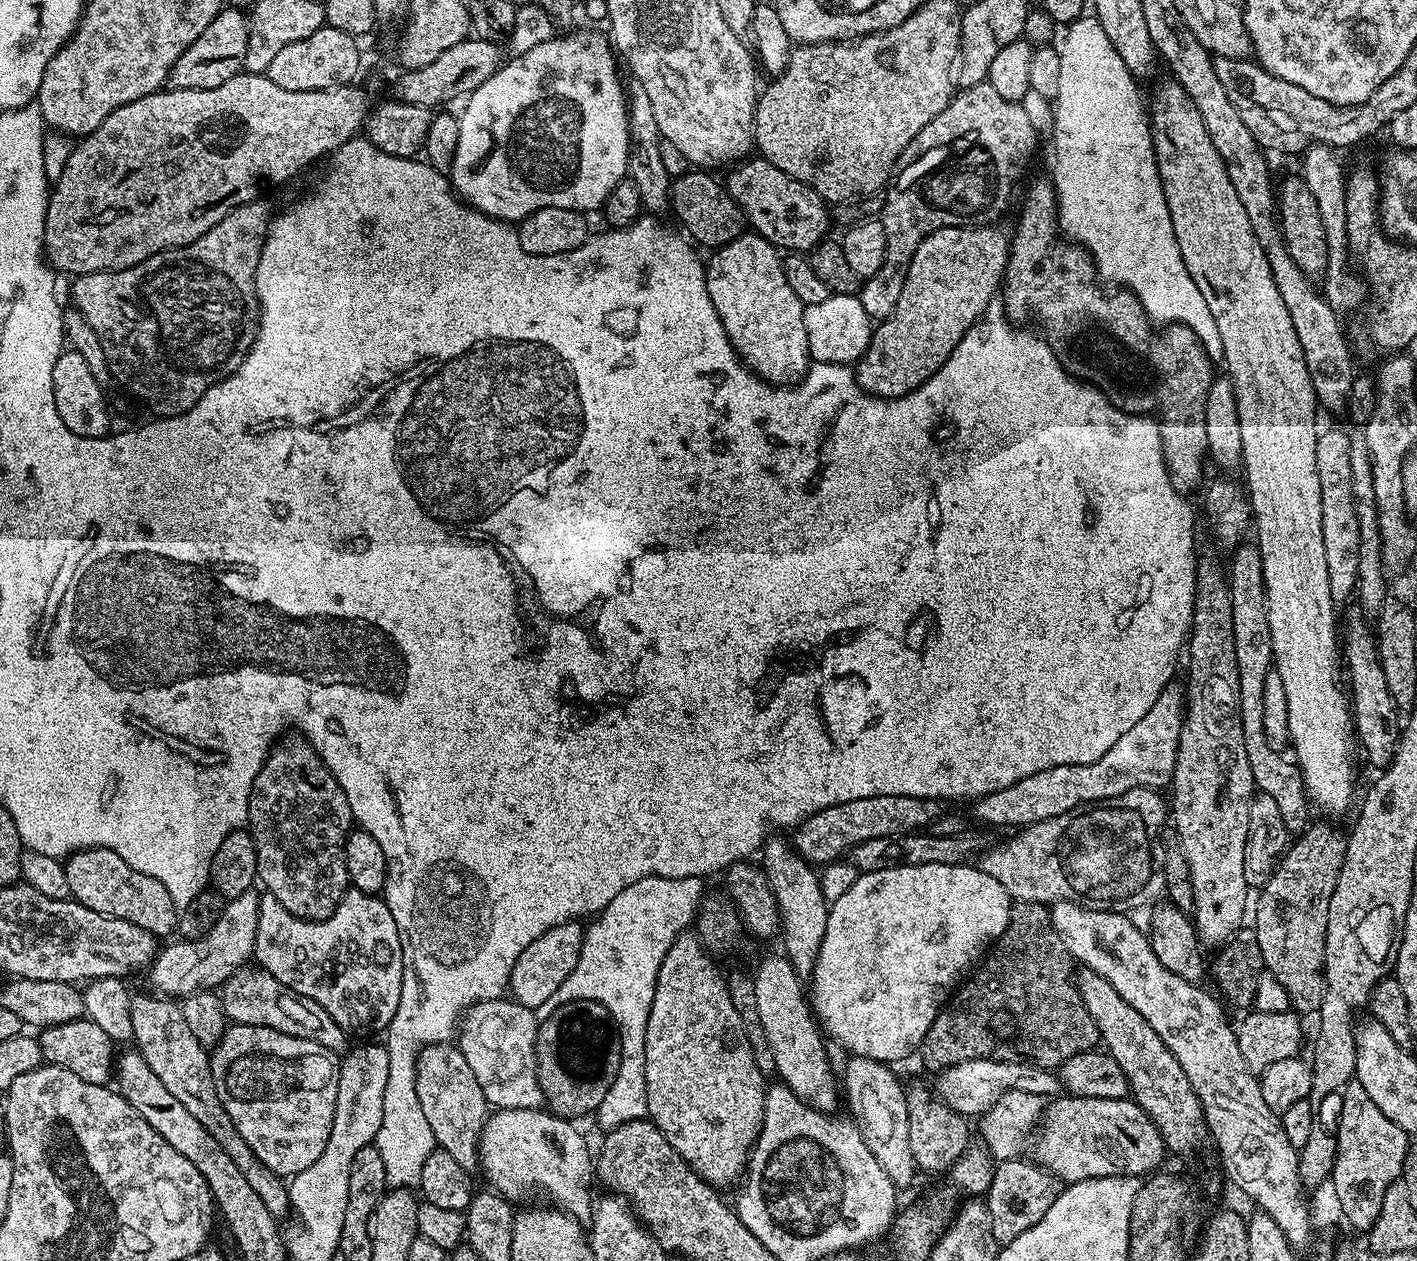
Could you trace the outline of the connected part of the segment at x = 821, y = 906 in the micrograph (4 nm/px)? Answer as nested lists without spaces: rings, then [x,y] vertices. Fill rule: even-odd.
[[[765,839],[762,845],[762,869],[769,880],[769,886],[772,887],[776,908],[780,913],[785,948],[783,951],[797,974],[808,978],[814,970],[822,938],[826,934],[826,918],[830,904],[823,896],[817,869],[807,860],[803,860],[789,841],[787,844],[784,840],[772,839]]]

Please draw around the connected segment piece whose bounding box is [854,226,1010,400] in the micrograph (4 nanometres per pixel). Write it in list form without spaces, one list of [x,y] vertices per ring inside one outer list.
[[[973,226],[970,228],[939,228],[929,234],[914,250],[908,264],[908,273],[891,316],[875,325],[870,346],[854,365],[856,385],[871,396],[893,400],[918,390],[950,358],[954,346],[962,342],[966,330],[981,320],[984,311],[993,303],[992,296],[1001,291],[1004,271],[1008,265],[1010,236],[1000,226]]]

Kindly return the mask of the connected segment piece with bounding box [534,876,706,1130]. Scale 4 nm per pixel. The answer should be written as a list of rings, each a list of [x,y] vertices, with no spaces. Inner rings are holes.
[[[651,876],[626,886],[626,890],[622,890],[622,894],[618,894],[618,898],[614,898],[614,902],[585,927],[582,954],[578,954],[578,966],[574,966],[570,978],[566,978],[542,1006],[534,1009],[537,1021],[541,1021],[550,1018],[550,1014],[566,1002],[591,1000],[593,1005],[612,1017],[620,1036],[622,1062],[618,1062],[618,1078],[614,1078],[606,1098],[602,1098],[602,1106],[598,1106],[594,1114],[594,1120],[604,1130],[648,1116],[646,1022],[654,1002],[658,970],[676,937],[687,929],[684,928],[687,924],[689,927],[695,921],[706,896],[704,884],[699,876]]]

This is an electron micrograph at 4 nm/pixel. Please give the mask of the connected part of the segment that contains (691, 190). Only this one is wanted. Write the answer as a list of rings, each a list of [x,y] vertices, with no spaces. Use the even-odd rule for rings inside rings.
[[[689,170],[675,177],[670,184],[671,215],[674,214],[680,219],[679,227],[697,245],[705,244],[708,250],[734,242],[734,238],[743,236],[746,231],[743,210],[737,206],[734,198],[730,198],[727,187],[721,181],[719,184],[712,176],[715,175],[708,170]]]

